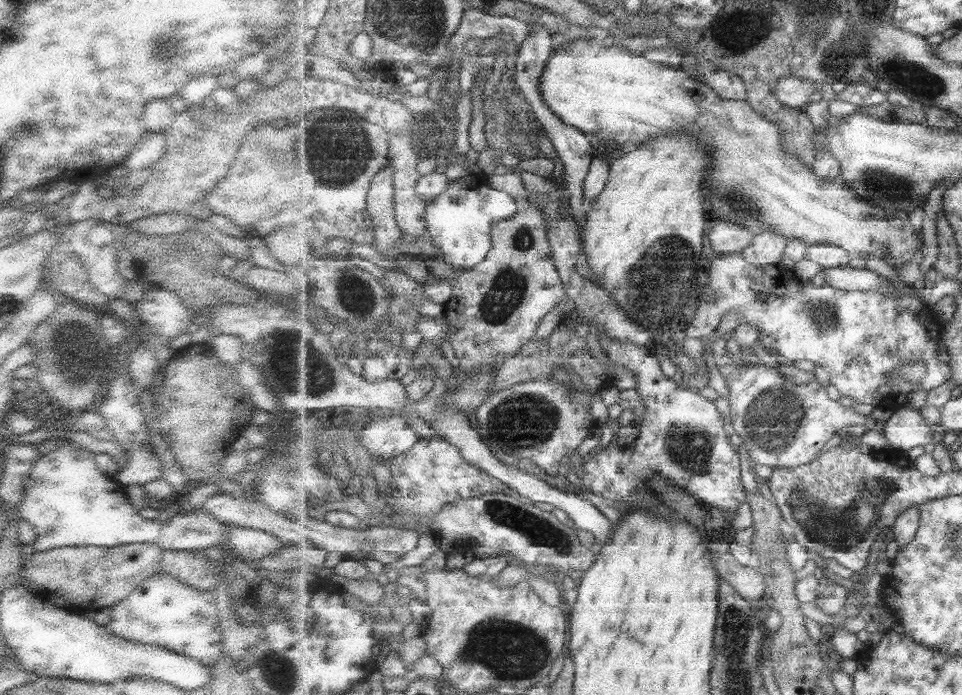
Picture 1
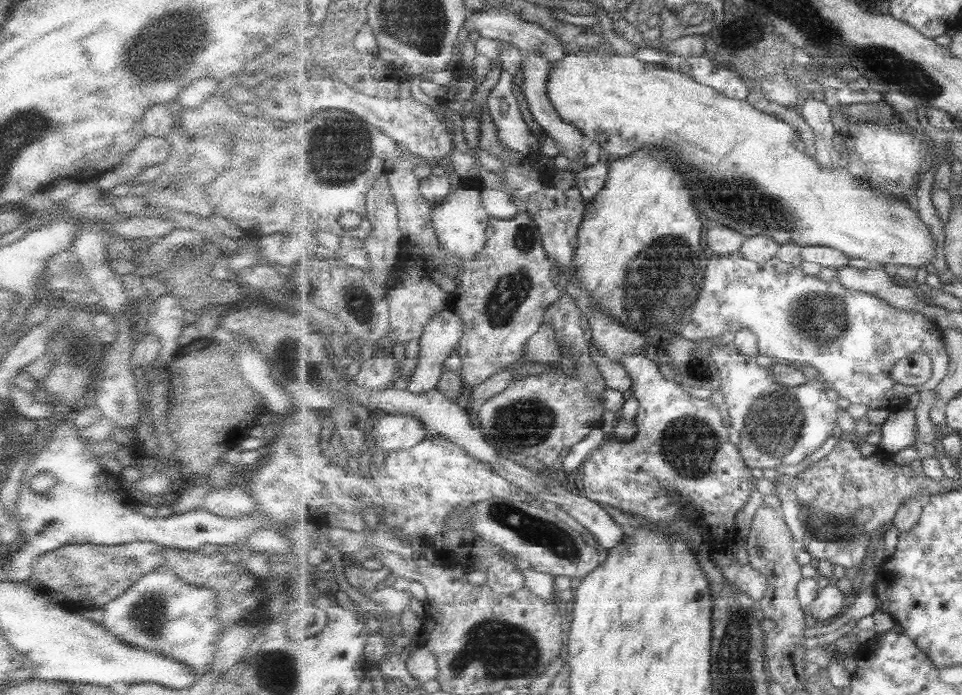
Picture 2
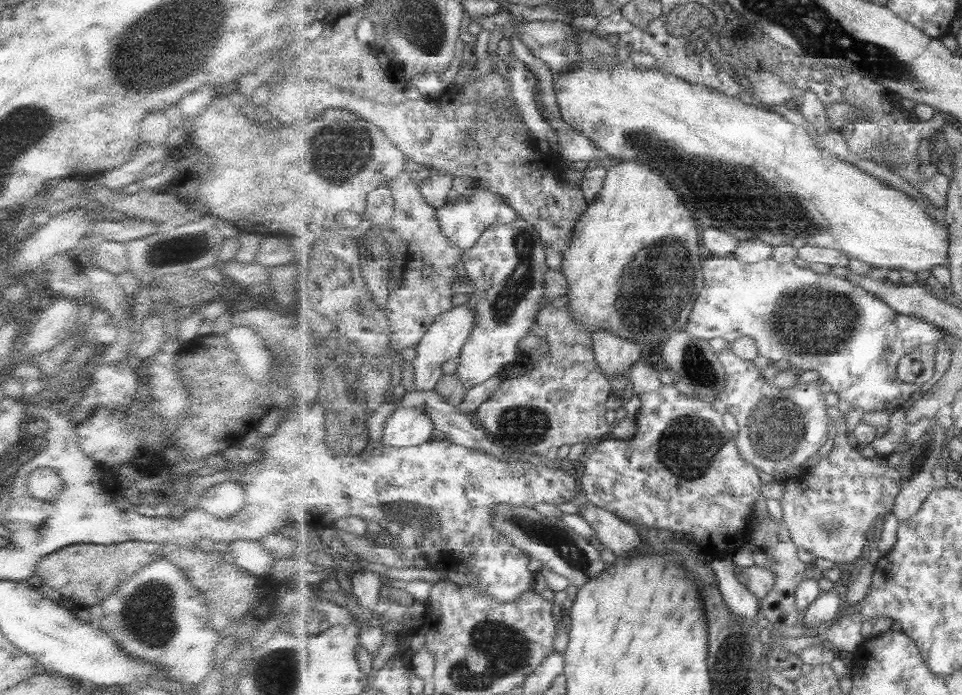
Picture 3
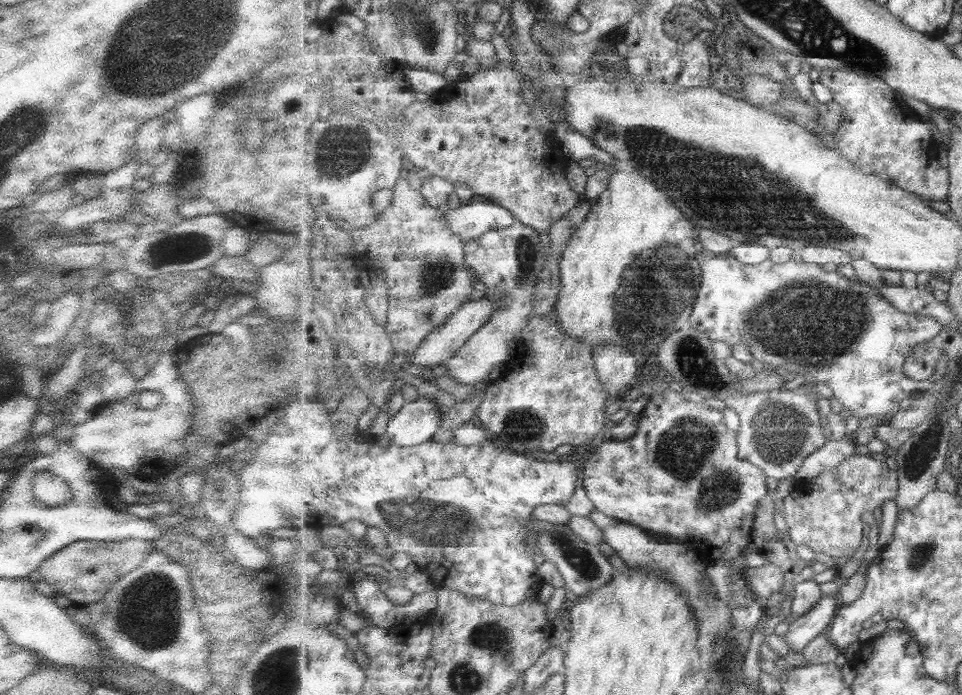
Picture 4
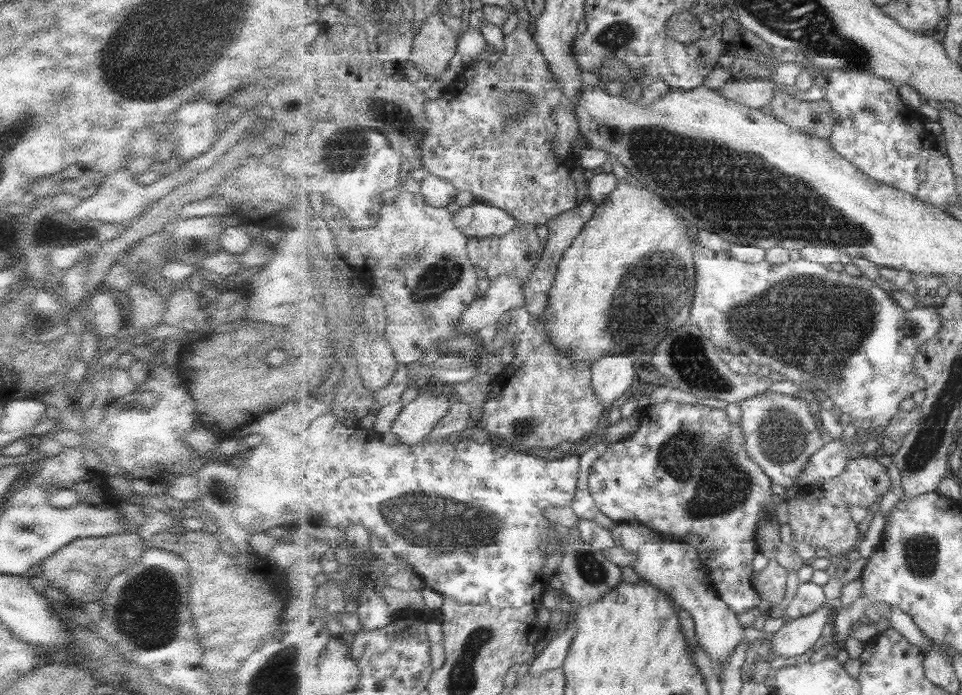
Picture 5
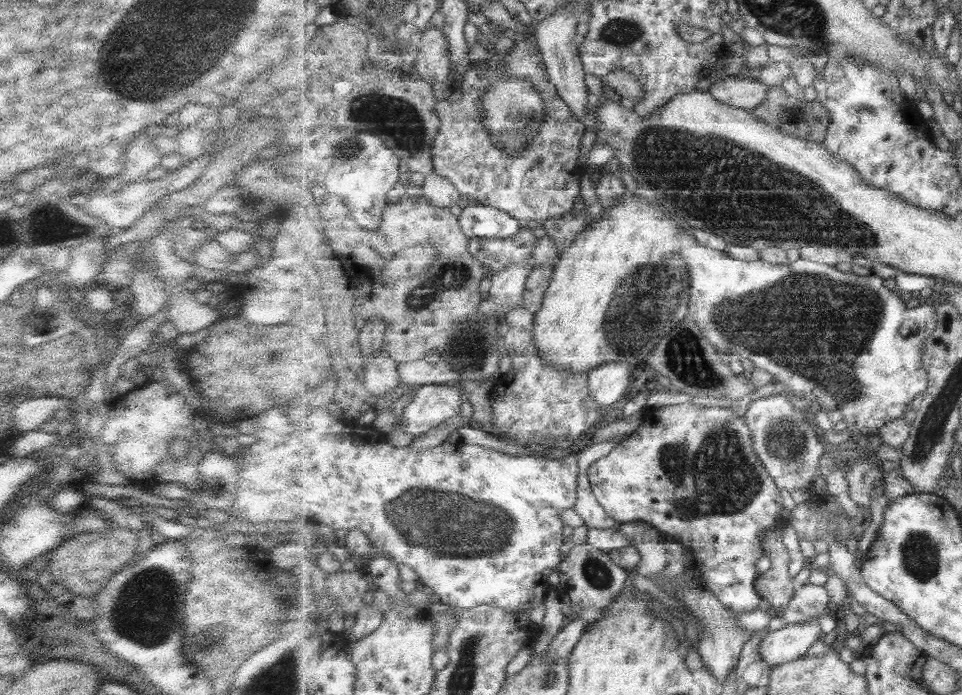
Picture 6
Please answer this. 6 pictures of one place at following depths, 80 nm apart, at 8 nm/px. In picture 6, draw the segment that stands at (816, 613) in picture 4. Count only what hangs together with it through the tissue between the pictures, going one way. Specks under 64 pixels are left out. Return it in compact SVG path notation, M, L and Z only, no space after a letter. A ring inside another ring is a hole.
M817 619L801 624L786 624L771 631L761 642L763 660L769 666L776 667L805 656L811 645L822 636Z

